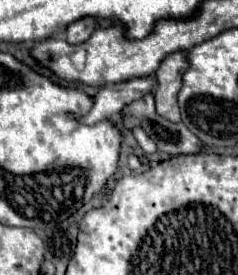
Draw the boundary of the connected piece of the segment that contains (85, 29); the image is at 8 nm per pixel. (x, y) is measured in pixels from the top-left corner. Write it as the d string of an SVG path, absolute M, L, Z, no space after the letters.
M91 16L75 20L73 24L67 26L67 42L69 44L81 44L81 42L85 42L93 34L95 26L97 26L97 20L91 18Z

